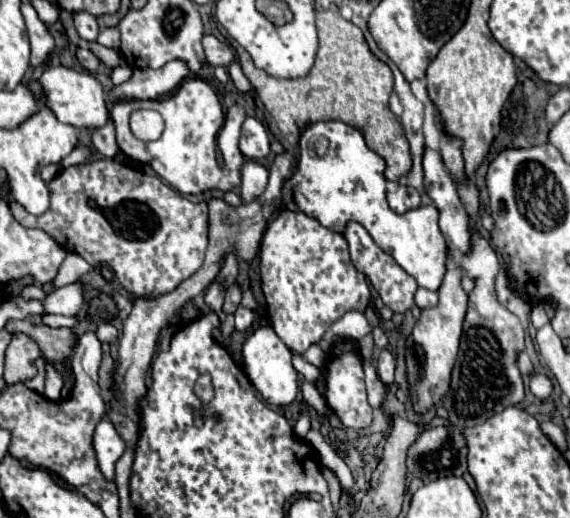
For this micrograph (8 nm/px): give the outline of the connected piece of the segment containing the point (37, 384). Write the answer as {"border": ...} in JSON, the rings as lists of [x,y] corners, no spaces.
{"border":[[[38,362],[38,374],[34,378],[26,380],[24,386],[38,392],[38,394],[44,394],[44,364],[42,362]]]}

